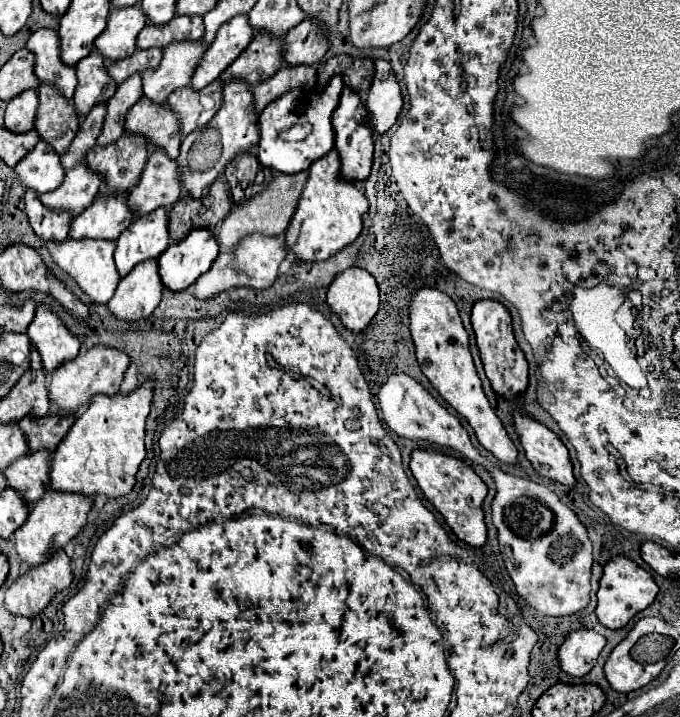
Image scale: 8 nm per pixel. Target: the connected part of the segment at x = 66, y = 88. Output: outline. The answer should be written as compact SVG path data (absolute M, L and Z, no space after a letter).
M38 29L32 33L26 45L28 51L34 53L34 75L40 83L48 83L56 87L66 99L72 99L76 87L74 67L68 67L60 61L60 41L56 31Z

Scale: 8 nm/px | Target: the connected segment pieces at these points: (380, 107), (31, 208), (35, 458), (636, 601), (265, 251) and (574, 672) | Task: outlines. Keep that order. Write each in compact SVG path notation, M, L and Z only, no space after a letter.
M376 61L374 69L376 71L372 87L368 91L366 111L374 133L382 135L396 123L396 117L402 111L402 95L390 63Z
M28 189L26 191L26 215L28 215L28 221L34 229L34 233L44 239L44 241L54 241L54 243L62 243L66 241L68 237L68 229L70 229L70 215L68 213L56 213L56 211L50 211L46 209L38 195Z
M36 451L32 455L24 455L10 463L4 471L8 487L20 493L22 501L32 505L42 499L48 491L48 473L50 473L50 453Z
M614 557L604 567L604 575L600 579L596 617L608 629L622 629L636 613L640 613L648 605L652 605L656 595L658 595L658 585L654 583L652 575L646 569L642 569L640 565L636 565L634 561L630 561L626 557Z
M258 233L250 235L232 253L220 249L210 271L204 273L202 277L198 277L198 281L192 285L190 291L196 299L208 299L222 291L228 291L232 287L250 287L256 291L264 291L274 283L278 265L282 263L284 257L286 257L286 247L284 247L284 241L280 241L278 237L262 237Z
M590 629L572 631L558 649L562 671L570 677L584 677L598 659L606 639Z

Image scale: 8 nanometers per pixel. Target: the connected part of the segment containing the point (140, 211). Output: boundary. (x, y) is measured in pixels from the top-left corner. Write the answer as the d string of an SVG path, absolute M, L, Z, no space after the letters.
M156 149L138 181L138 185L128 193L126 203L136 217L152 213L158 207L170 209L180 197L178 165L170 161L164 151Z

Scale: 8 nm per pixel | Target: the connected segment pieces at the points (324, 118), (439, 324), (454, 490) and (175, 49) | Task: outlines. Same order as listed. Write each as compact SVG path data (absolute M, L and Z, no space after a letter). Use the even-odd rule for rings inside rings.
M332 77L324 89L324 93L316 93L314 89L308 91L288 91L282 97L278 97L272 105L268 105L258 119L258 127L260 127L260 143L258 143L258 161L268 167L274 169L278 173L300 173L306 171L314 161L318 161L320 157L324 157L326 153L330 153L334 149L334 127L332 127L332 111L336 109L338 101L340 101L340 93L342 93L344 85L342 85L342 77ZM296 123L310 123L312 131L306 135L306 139L302 141L282 141L278 137L280 131L296 125Z
M420 289L412 297L410 305L410 333L416 347L416 357L420 363L422 373L428 377L432 387L442 395L442 399L452 405L460 415L464 415L470 427L476 433L478 443L490 451L498 461L516 465L518 463L518 449L508 437L502 421L492 411L484 391L482 381L476 373L470 349L468 349L468 333L462 325L458 309L454 301L438 291L438 289Z
M414 451L410 471L418 481L418 487L426 499L442 513L454 535L470 547L482 547L486 543L486 525L482 515L482 501L486 497L484 481L460 459L442 455L438 451Z
M180 41L164 49L160 67L142 73L142 95L154 103L164 103L174 89L190 85L190 77L206 47L202 41Z

